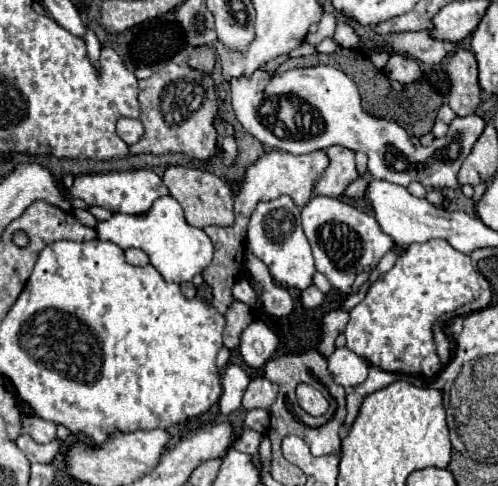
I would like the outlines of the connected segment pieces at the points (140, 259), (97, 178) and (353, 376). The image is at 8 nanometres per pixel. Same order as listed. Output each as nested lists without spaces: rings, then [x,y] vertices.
[[[128,248],[128,250],[126,250],[126,262],[132,264],[132,266],[146,266],[150,260],[148,260],[148,256],[146,256],[142,250],[138,250],[138,248]]]
[[[128,170],[128,172],[106,172],[106,174],[80,174],[74,178],[70,188],[74,198],[84,200],[88,206],[100,206],[114,214],[144,214],[152,208],[156,198],[168,196],[168,188],[162,178],[152,170]]]
[[[338,348],[328,358],[328,370],[336,384],[344,388],[354,388],[362,384],[368,376],[368,362],[350,352],[348,348]]]

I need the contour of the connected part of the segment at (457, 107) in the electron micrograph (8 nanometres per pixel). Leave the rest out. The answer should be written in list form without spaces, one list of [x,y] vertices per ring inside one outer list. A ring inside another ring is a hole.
[[[456,50],[448,58],[446,66],[451,88],[448,106],[458,116],[468,116],[476,112],[480,104],[480,86],[478,86],[478,64],[470,50]]]

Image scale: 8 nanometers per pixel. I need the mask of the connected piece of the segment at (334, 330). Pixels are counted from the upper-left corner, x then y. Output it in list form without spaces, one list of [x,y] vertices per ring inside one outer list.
[[[334,310],[334,312],[328,312],[322,320],[322,340],[318,346],[318,352],[322,356],[330,356],[336,347],[335,340],[338,334],[344,332],[346,324],[348,324],[348,312],[342,312],[342,310]]]

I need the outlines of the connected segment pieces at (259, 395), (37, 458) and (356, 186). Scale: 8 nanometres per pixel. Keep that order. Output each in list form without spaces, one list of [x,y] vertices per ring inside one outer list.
[[[258,376],[248,384],[248,388],[244,392],[242,408],[246,408],[246,410],[254,410],[254,408],[268,410],[274,404],[276,394],[278,394],[278,386],[272,384],[270,380],[266,380],[264,376]]]
[[[20,434],[18,440],[16,440],[16,444],[18,444],[18,448],[26,454],[26,458],[28,458],[30,462],[40,462],[40,464],[52,462],[54,456],[56,456],[56,452],[58,452],[58,448],[60,448],[60,442],[58,442],[58,440],[54,440],[54,442],[50,442],[50,444],[36,444],[36,442],[30,440],[30,436],[26,436],[26,434]]]
[[[358,178],[358,180],[354,180],[348,188],[346,188],[346,196],[348,198],[360,198],[360,196],[364,196],[366,194],[366,188],[368,188],[368,180],[366,178]]]

